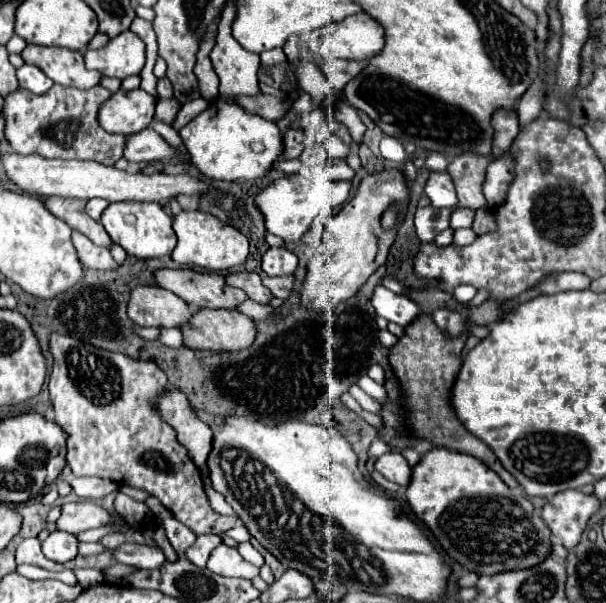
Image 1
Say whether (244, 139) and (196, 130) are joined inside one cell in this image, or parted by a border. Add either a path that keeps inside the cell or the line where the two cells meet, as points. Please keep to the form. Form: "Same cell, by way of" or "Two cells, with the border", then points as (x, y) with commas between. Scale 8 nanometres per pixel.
Same cell, by way of (222, 137)

